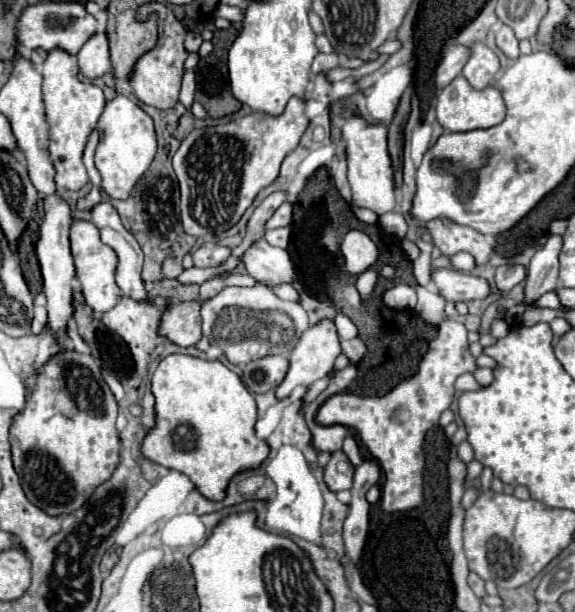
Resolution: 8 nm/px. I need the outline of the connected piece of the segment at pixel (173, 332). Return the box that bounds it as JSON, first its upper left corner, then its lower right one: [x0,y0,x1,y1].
[159,301,201,345]

